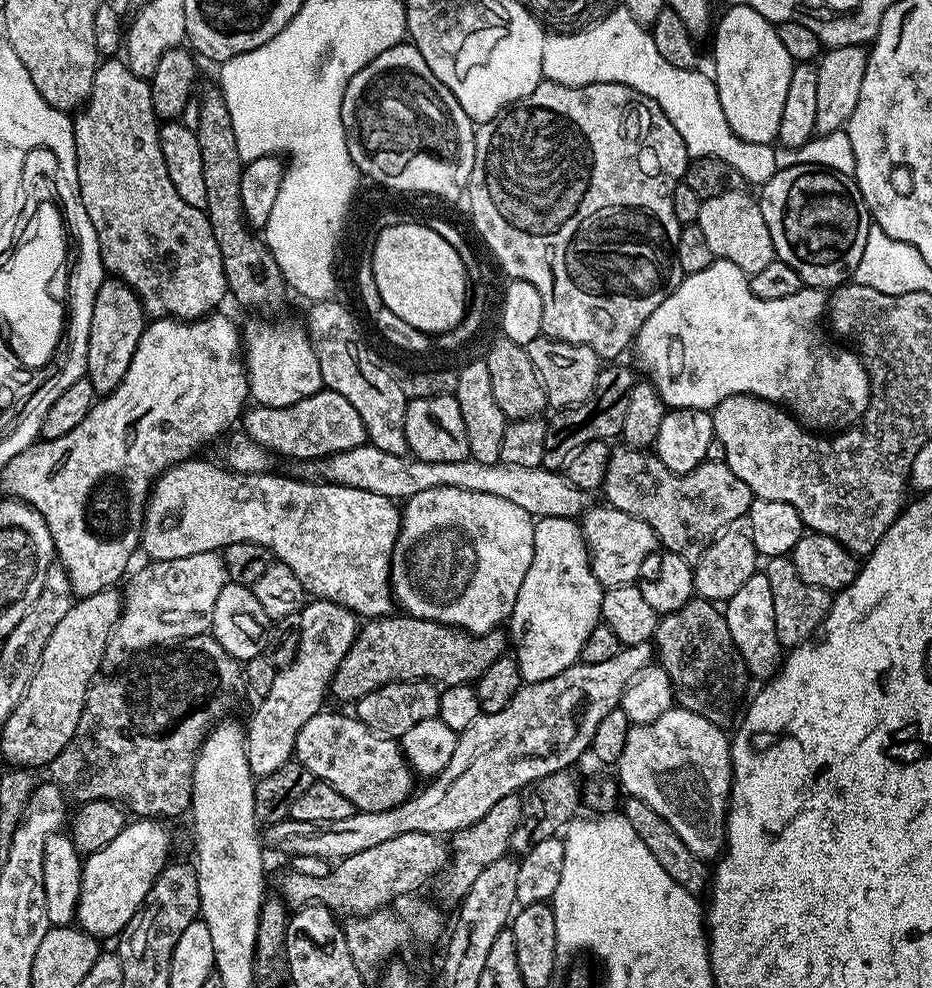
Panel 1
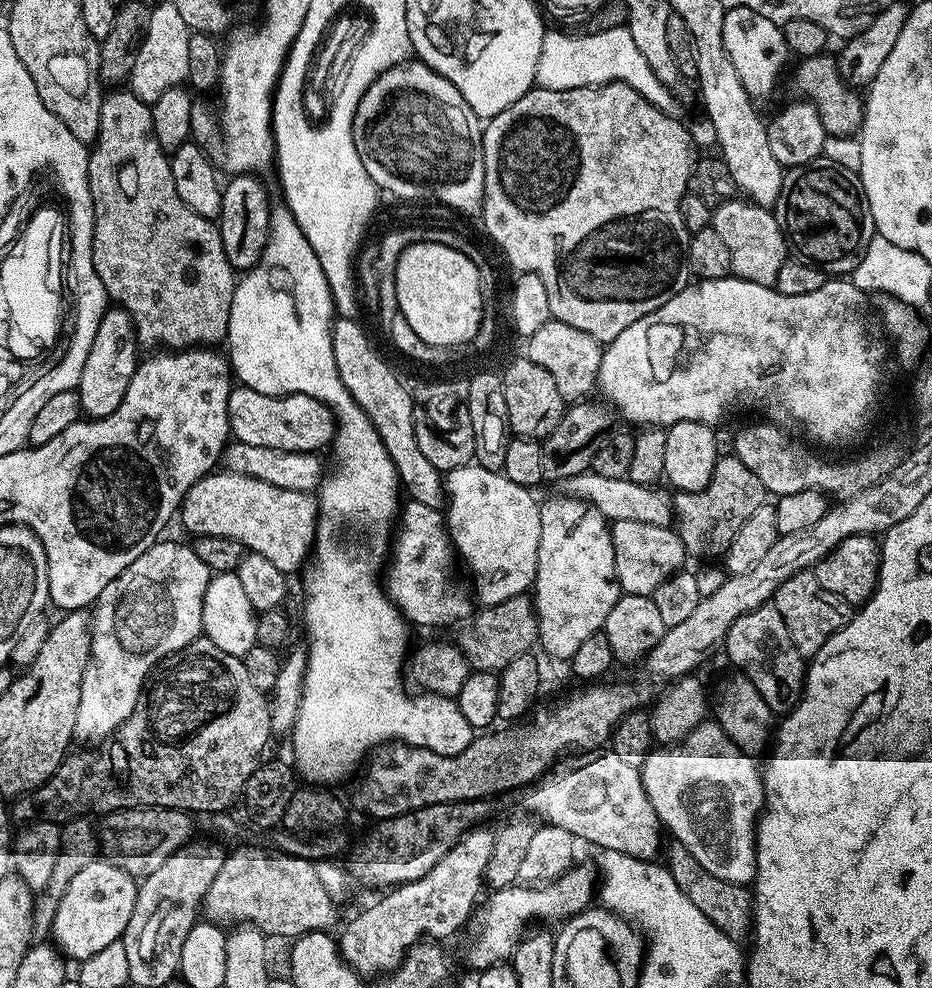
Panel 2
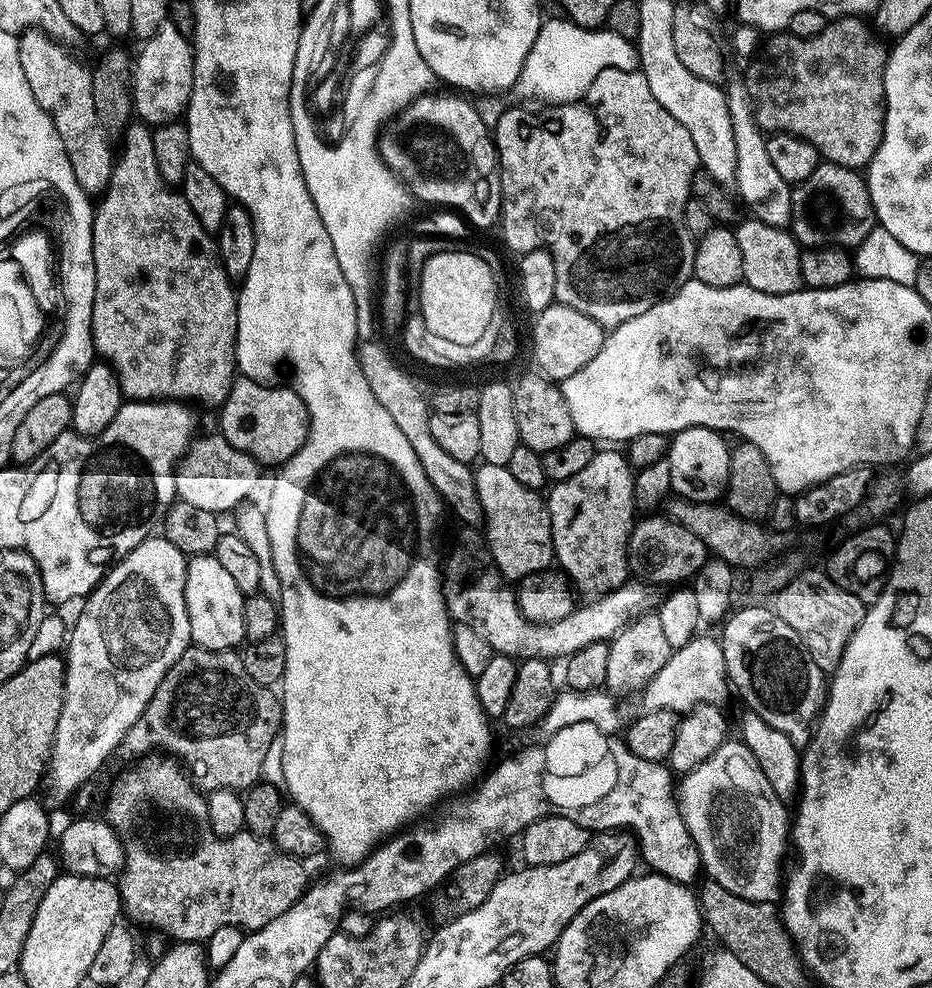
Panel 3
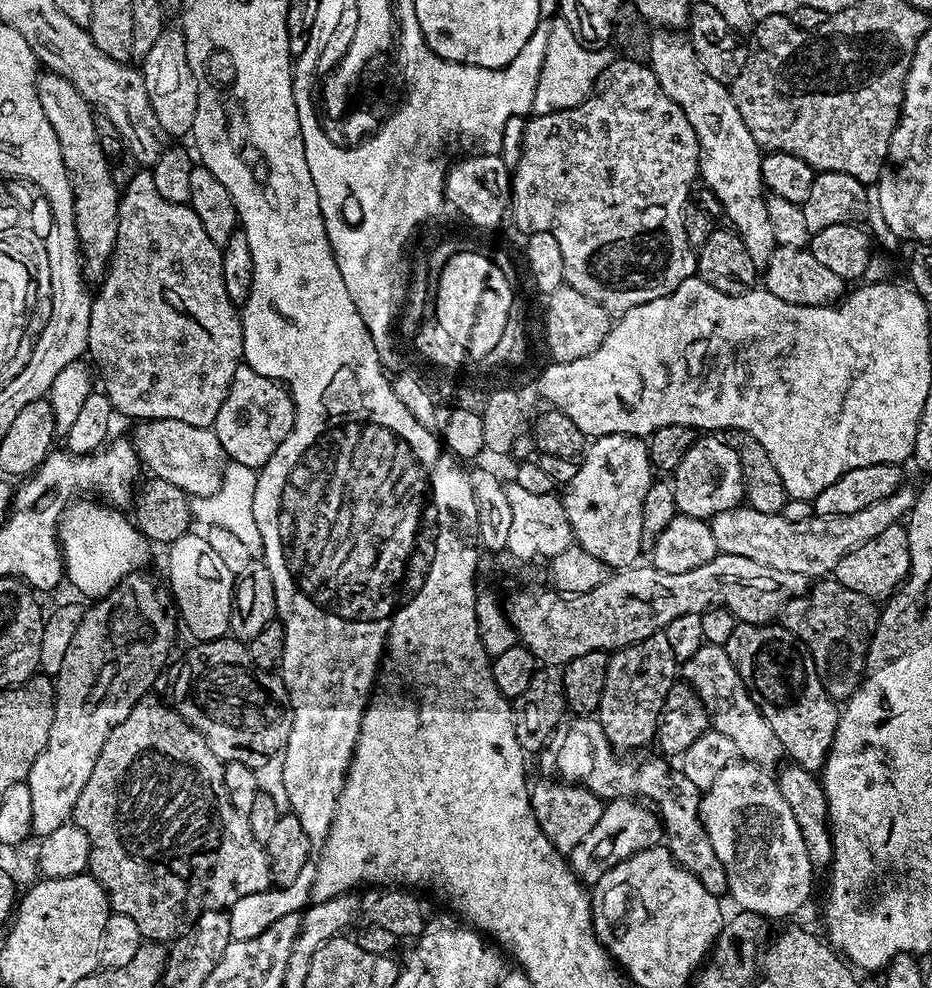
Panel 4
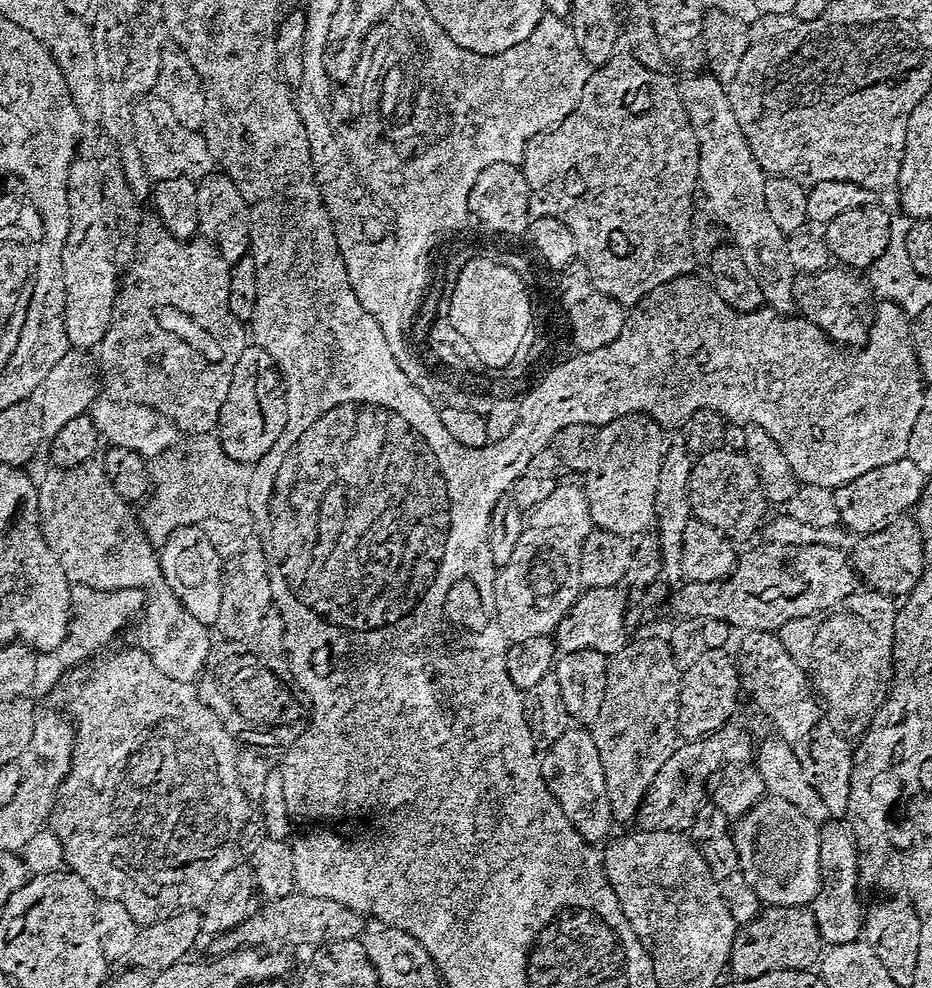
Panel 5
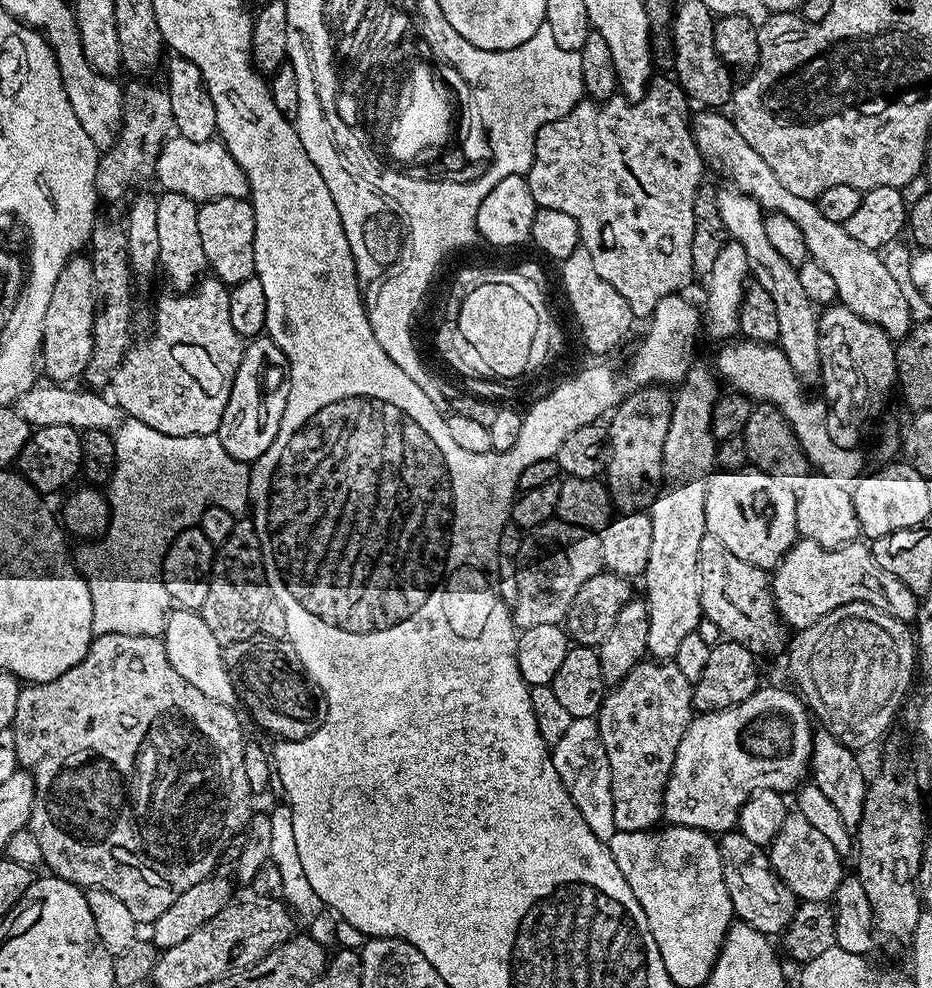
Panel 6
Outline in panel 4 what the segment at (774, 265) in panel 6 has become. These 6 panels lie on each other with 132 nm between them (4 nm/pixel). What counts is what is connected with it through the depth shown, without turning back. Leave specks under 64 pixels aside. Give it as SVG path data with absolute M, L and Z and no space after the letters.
M668 30L651 33L648 48L650 67L662 90L690 118L694 134L700 143L700 171L703 183L717 195L727 223L746 242L746 251L758 266L767 265L776 252L774 229L770 227L770 214L766 214L766 189L760 173L762 149L754 142L754 134L746 130L738 106L734 106L731 91L719 84L697 62L691 43Z

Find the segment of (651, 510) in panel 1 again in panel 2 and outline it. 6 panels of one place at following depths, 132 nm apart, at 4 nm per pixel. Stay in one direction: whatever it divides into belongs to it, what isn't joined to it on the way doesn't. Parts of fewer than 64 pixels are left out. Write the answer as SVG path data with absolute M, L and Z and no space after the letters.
M735 454L721 455L714 466L714 474L705 488L697 492L676 492L671 497L674 520L677 525L680 523L678 531L685 553L689 557L697 556L700 560L708 560L711 556L723 557L732 547L734 534L742 530L742 522L746 522L746 518L750 518L750 514L754 514L754 510L758 510L758 506L765 503L765 500L766 493L762 482L758 482L753 472L742 466L742 462Z

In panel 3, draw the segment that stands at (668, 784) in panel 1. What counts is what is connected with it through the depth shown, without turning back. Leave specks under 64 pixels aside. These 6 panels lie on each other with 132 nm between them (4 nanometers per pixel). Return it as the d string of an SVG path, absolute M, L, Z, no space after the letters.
M739 739L724 741L706 762L683 773L678 784L678 800L684 821L698 846L703 871L734 894L753 902L770 904L779 901L782 896L782 872L780 863L784 860L784 847L790 844L790 812L785 801L774 794L774 786L762 774L758 758Z

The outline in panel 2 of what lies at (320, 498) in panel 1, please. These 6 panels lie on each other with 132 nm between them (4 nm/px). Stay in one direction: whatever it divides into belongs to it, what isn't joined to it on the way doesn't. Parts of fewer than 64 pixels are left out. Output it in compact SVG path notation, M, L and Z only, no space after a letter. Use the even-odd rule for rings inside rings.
M213 470L208 475L203 476L202 479L197 480L194 486L190 486L190 490L184 495L184 500L180 504L178 520L184 523L186 531L192 532L191 535L193 537L217 536L218 538L237 540L245 550L262 554L262 558L270 558L270 562L274 562L274 566L278 566L278 570L282 570L286 574L293 574L292 572L297 571L296 573L299 573L305 567L314 547L316 538L316 497L310 492L295 492L278 486L270 486L270 482L262 482L258 478L246 478L242 474L234 474L227 470ZM408 500L403 505L398 517L400 533L394 536L394 547L390 552L392 565L386 568L386 592L391 596L393 605L409 625L421 624L424 628L444 628L447 624L459 625L473 615L473 597L460 584L448 580L448 548L450 552L450 537L447 533L446 516L439 508L422 506L422 502Z

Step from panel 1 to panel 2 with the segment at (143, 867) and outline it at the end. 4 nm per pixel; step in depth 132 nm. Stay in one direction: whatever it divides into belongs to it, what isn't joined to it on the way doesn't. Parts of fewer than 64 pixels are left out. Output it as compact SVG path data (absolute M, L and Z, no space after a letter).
M97 858L82 866L66 894L62 894L58 914L52 923L50 936L55 947L69 961L79 962L90 958L90 954L98 954L98 950L110 946L110 942L121 939L130 922L130 914L134 914L137 887L137 877L107 858Z

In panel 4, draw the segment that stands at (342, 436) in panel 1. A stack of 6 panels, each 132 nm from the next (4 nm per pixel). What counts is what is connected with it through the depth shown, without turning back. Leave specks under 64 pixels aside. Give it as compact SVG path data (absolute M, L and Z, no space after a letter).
M241 362L238 370L234 370L234 378L230 382L230 390L226 394L226 402L222 402L222 410L218 410L218 418L214 431L218 442L222 446L225 457L233 464L250 466L254 469L263 468L266 462L282 446L282 442L290 434L296 417L296 406L292 402L292 393L283 383L266 378L255 372L249 364Z

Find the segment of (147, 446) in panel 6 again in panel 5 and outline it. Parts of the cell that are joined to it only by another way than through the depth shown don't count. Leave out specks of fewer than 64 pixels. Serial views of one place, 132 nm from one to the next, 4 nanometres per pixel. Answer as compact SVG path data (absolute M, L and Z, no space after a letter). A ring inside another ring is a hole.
M215 435L197 436L187 442L185 448L169 448L150 464L150 495L143 501L144 508L139 509L138 519L153 546L163 546L174 530L187 524L199 526L206 518L234 522L241 530L253 527L248 505L249 465L227 456ZM74 584L71 588L71 621L68 623L67 638L62 645L56 648L54 659L62 665L62 668L75 667L77 664L85 663L90 657L93 657L96 650L101 651L110 638L114 637L126 624L130 618L136 617L143 611L144 594L137 588L115 588L98 589L96 587L86 586L85 584Z

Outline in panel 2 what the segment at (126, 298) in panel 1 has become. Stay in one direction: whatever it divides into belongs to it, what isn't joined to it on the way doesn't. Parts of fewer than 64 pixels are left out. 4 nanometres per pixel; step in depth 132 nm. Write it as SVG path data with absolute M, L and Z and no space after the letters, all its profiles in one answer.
M119 306L109 307L102 314L102 322L98 322L98 330L94 334L94 346L90 346L90 354L86 354L86 363L82 365L82 378L74 389L80 396L80 410L85 417L101 420L118 406L122 406L122 398L126 398L126 390L130 386L130 378L134 378L138 363L138 345L136 343L136 327L126 309Z

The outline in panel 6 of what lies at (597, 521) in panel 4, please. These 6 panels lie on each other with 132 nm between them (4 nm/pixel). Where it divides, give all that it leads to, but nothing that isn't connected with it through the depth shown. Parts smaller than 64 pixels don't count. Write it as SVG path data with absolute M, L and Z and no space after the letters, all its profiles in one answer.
M664 386L637 388L628 393L607 421L608 466L606 488L620 510L640 510L654 496L652 484L664 479L662 454L666 446L666 430L670 430L673 397Z

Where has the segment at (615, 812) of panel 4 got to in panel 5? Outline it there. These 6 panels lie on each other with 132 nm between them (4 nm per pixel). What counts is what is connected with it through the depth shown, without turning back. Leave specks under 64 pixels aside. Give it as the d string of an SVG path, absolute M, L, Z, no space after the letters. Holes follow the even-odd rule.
M735 726L713 732L703 740L689 740L681 743L674 750L674 754L670 754L662 770L658 770L654 782L650 782L650 790L646 790L646 798L638 810L635 823L645 832L687 833L692 827L692 819L706 803L706 789L713 777L725 765L739 766L751 761L753 756L754 744L748 741L746 733L739 732ZM708 779L710 779L709 784ZM704 787L706 787L705 792Z

